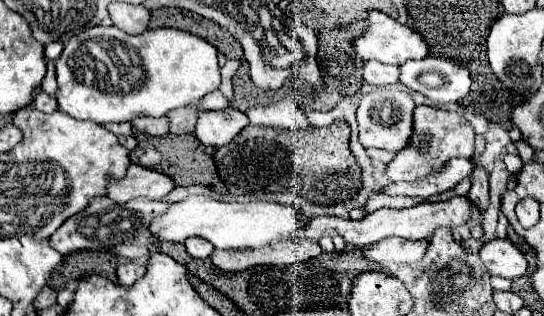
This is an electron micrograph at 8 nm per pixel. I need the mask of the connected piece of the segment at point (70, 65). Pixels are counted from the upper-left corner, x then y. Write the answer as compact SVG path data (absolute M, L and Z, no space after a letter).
M91 27L81 35L69 39L61 57L55 63L57 67L57 105L59 111L71 115L73 119L91 119L99 125L105 123L121 123L133 121L135 117L163 117L165 113L201 103L201 99L219 89L221 75L217 65L217 49L201 41L197 35L161 27L161 29L147 29L139 35L121 33L117 27Z

